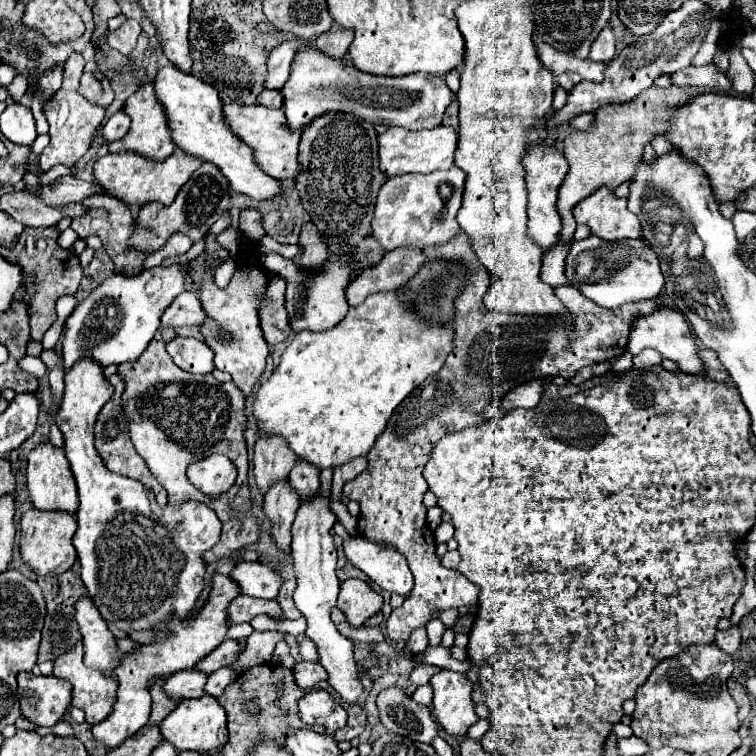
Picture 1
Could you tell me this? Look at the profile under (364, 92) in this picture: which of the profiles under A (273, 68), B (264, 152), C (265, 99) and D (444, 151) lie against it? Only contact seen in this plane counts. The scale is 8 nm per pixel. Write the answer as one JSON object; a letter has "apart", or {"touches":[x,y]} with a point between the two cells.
{"A":{"touches":[291,63]},"B":{"touches":[287,125]},"C":{"touches":[282,98]},"D":{"touches":[414,131]}}

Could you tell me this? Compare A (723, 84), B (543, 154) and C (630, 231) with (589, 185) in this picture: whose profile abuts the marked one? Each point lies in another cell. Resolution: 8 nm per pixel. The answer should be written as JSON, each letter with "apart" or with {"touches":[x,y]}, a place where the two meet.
{"A":{"touches":[680,86]},"B":{"touches":[558,192]},"C":{"touches":[587,197]}}

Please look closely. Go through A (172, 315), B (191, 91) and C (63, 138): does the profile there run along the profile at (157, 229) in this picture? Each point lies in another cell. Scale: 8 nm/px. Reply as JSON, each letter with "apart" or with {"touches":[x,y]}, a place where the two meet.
{"A":"apart","B":{"touches":[220,171]},"C":"apart"}

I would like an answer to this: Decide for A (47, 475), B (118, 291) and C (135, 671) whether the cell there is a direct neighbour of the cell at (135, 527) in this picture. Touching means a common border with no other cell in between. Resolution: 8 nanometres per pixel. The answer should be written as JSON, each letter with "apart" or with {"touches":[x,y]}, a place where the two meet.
{"A":{"touches":[74,479]},"B":{"touches":[87,358]},"C":{"touches":[169,617]}}

